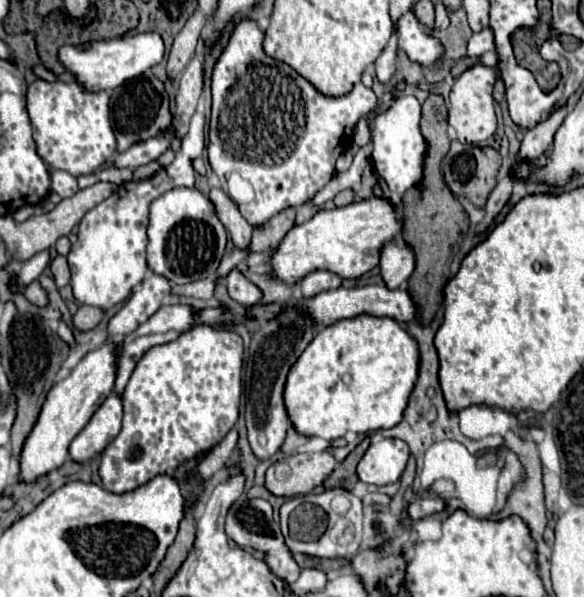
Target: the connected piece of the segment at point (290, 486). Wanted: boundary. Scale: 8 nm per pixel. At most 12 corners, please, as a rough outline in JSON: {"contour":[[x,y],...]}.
{"contour":[[328,453],[286,457],[266,471],[278,497],[308,495],[334,471]]}

